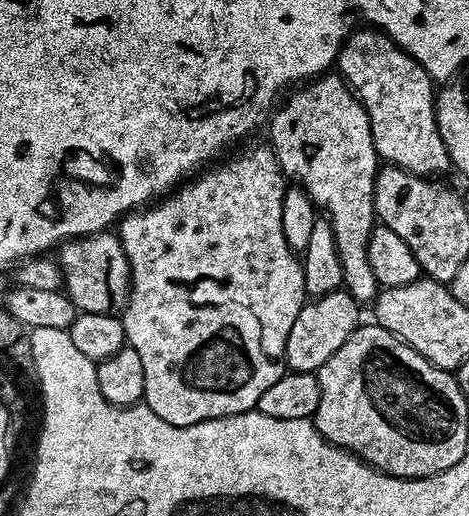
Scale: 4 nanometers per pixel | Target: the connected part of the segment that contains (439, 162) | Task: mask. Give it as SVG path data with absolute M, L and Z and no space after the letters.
M377 28L355 29L342 44L336 59L337 73L346 79L346 83L358 97L362 107L368 112L368 120L372 128L372 140L383 163L399 166L410 174L423 176L438 176L441 170L450 170L452 163L444 148L444 140L436 124L434 99L436 97L435 83L424 72L424 68L415 58L408 56L387 34Z

